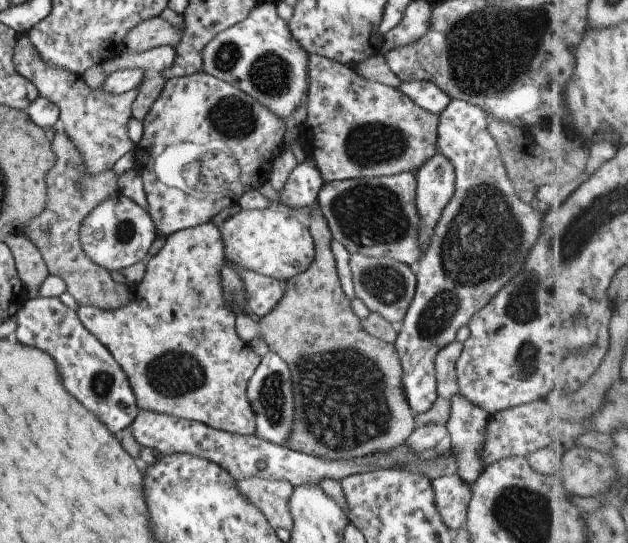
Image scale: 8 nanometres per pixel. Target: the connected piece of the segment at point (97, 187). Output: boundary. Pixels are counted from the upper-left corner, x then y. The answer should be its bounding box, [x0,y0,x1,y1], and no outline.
[23,132,131,311]

